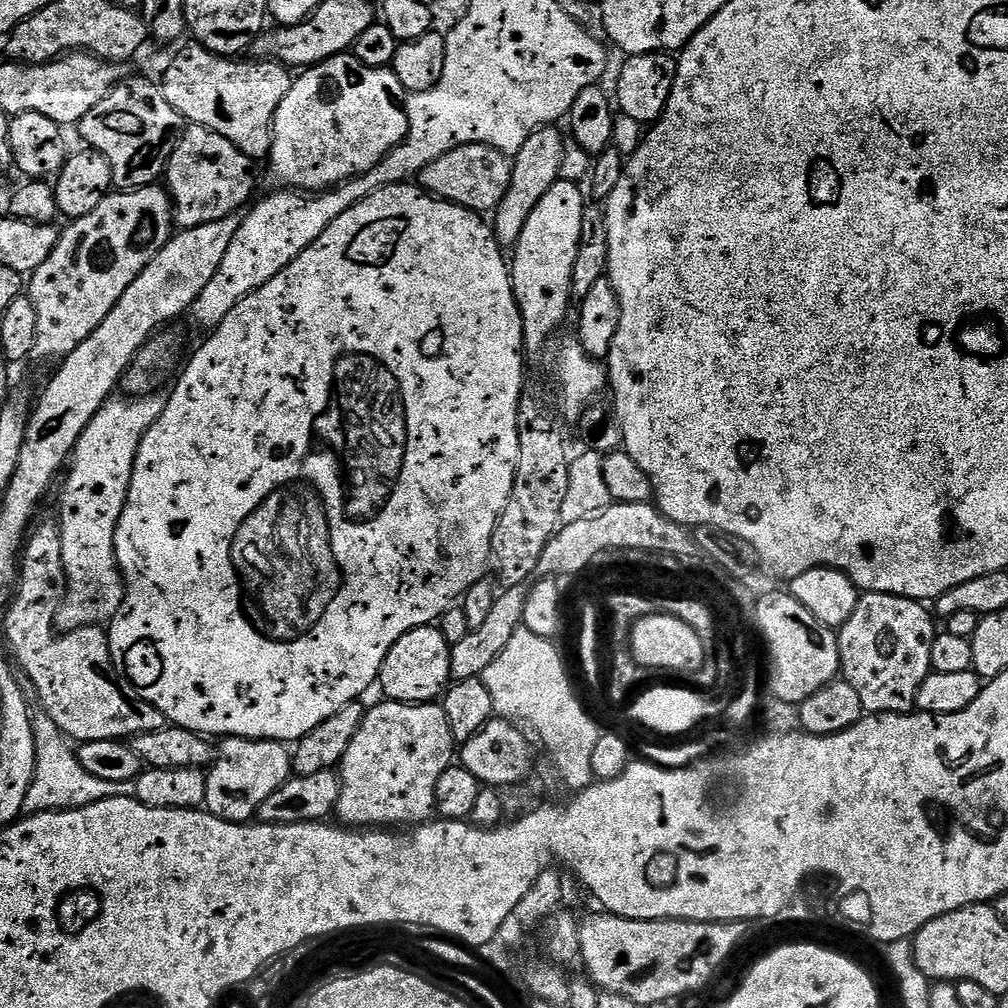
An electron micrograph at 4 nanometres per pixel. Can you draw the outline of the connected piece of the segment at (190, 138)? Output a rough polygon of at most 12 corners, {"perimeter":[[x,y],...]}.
{"perimeter":[[188,124],[166,169],[175,227],[237,215],[254,161]]}

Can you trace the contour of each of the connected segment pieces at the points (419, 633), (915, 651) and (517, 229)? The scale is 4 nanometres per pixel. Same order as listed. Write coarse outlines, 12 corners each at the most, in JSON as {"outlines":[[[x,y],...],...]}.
{"outlines":[[[439,627],[386,654],[378,688],[401,704],[435,701],[452,680]],[[864,592],[838,630],[865,713],[908,714],[938,635],[918,600]],[[540,128],[514,153],[490,220],[501,246],[560,179],[566,136]]]}

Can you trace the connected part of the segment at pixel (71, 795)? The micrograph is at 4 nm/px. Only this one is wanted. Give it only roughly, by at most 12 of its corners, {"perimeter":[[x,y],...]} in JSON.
{"perimeter":[[32,717],[34,782],[25,813],[136,799],[133,782],[86,774],[64,733]]}

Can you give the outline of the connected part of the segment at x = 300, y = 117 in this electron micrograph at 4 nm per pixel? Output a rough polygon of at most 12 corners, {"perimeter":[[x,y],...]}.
{"perimeter":[[332,56],[272,123],[277,185],[326,192],[408,139],[391,67]]}

